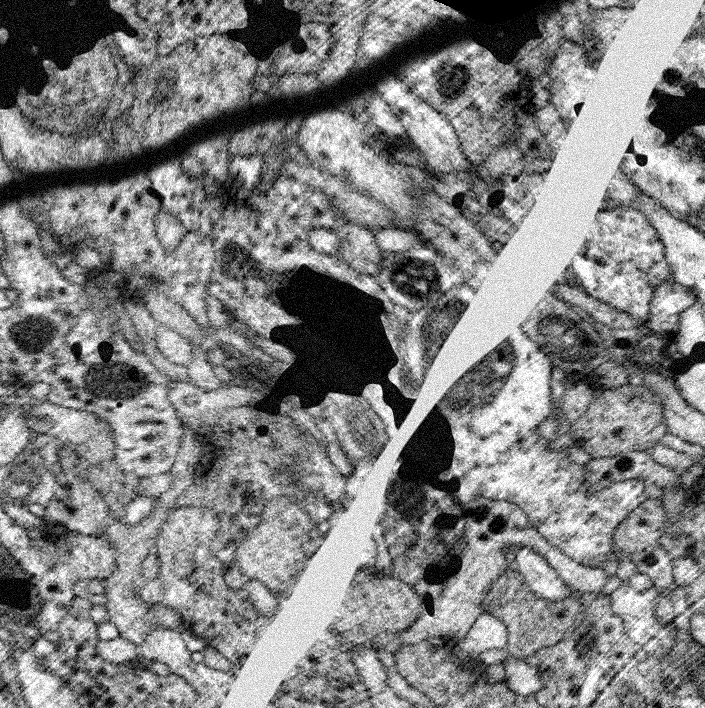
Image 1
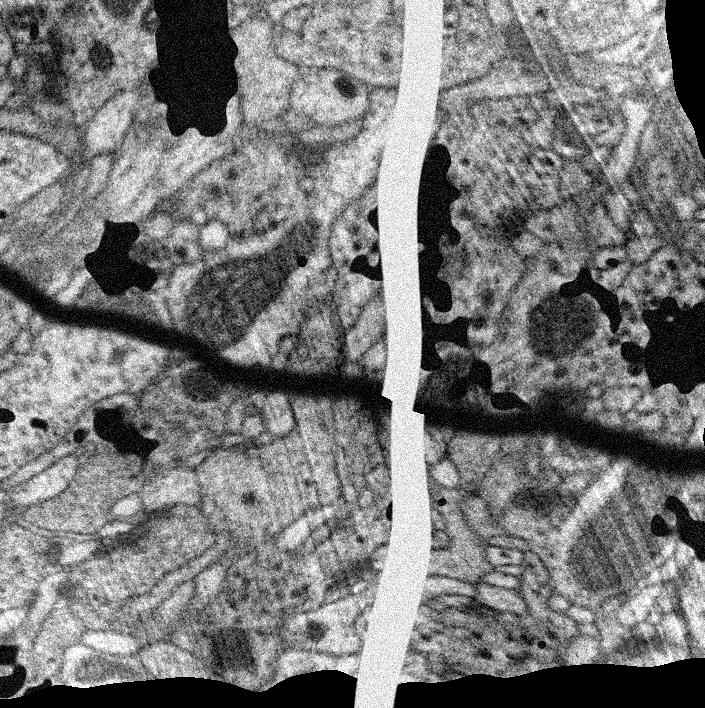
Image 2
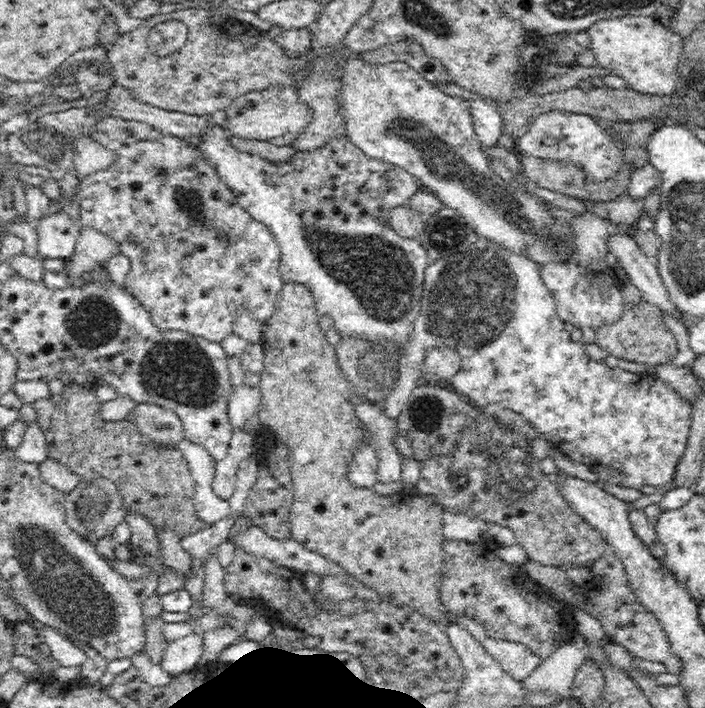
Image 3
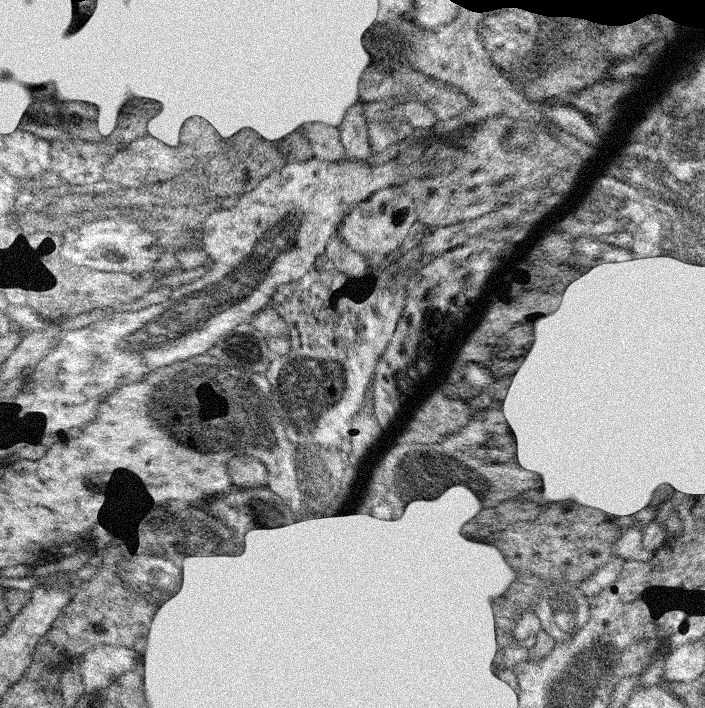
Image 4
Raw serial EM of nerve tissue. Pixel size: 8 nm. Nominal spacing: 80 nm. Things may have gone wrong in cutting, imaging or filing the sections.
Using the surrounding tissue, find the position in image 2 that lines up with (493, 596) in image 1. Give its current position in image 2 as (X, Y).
(114, 481)

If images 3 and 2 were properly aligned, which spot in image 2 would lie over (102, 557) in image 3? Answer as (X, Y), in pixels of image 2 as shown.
(579, 506)

